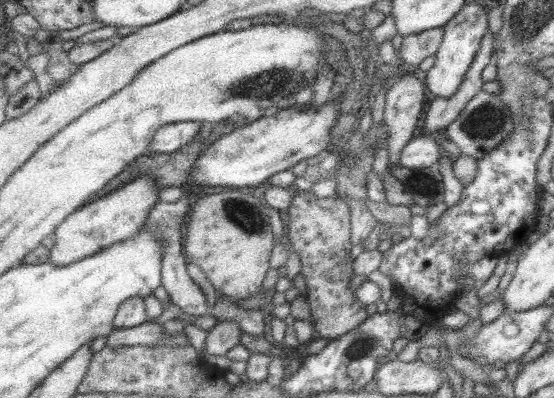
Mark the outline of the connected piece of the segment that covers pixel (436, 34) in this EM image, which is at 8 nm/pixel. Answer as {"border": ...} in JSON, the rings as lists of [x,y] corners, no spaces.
{"border":[[[441,26],[404,35],[397,50],[397,56],[403,60],[403,63],[417,67],[423,59],[437,53],[444,32],[443,28]]]}

